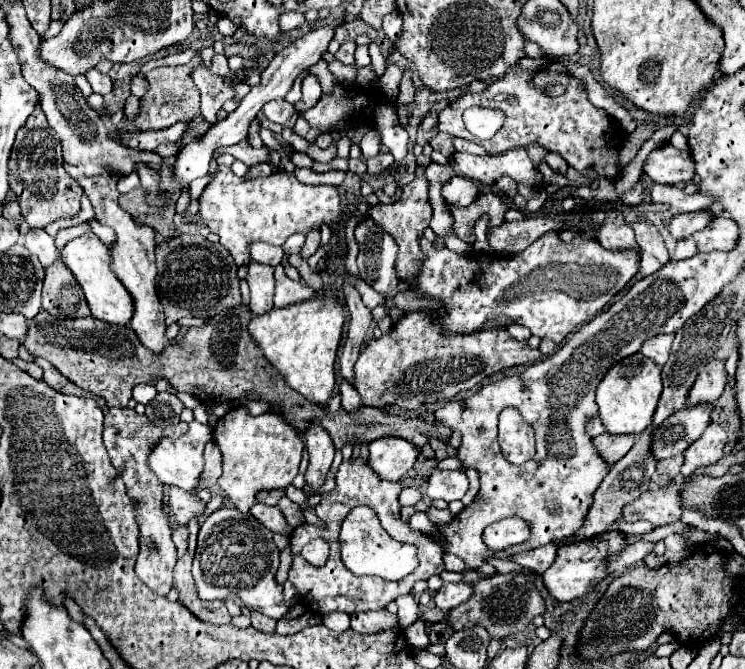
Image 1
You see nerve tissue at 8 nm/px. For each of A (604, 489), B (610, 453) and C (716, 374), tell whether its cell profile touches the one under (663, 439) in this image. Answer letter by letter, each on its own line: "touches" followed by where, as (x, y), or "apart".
A: touches (650, 446)
B: apart
C: touches (699, 403)

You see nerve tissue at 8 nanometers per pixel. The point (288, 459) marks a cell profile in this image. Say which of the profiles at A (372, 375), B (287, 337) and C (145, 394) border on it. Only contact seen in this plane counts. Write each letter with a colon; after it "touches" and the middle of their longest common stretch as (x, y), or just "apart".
A: apart
B: apart
C: apart

